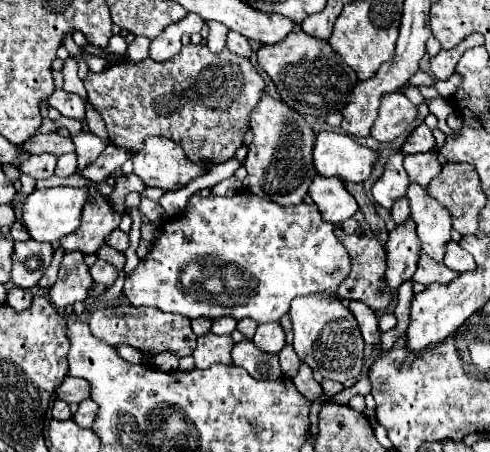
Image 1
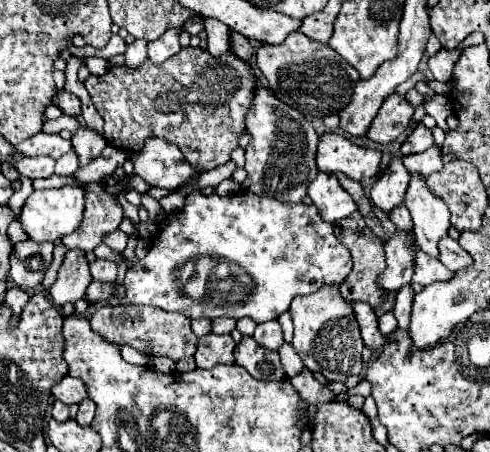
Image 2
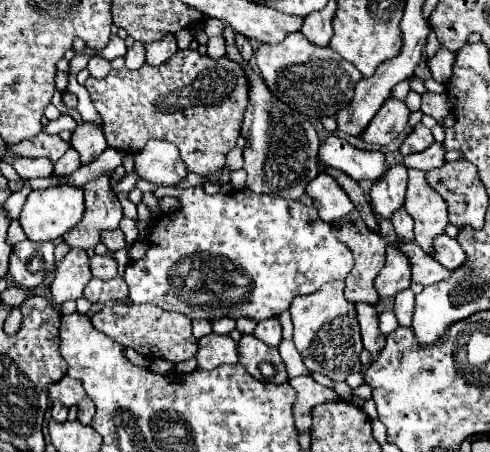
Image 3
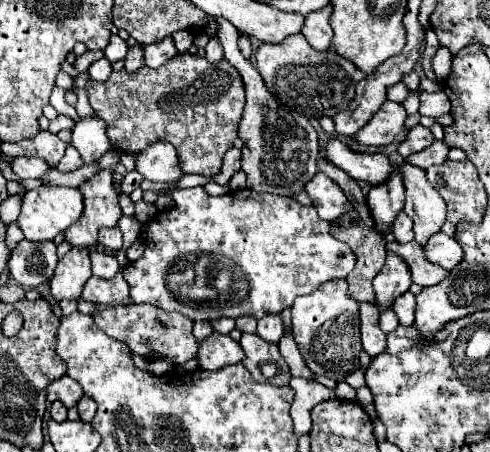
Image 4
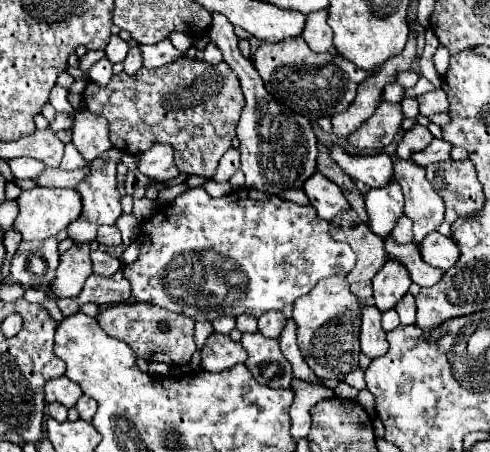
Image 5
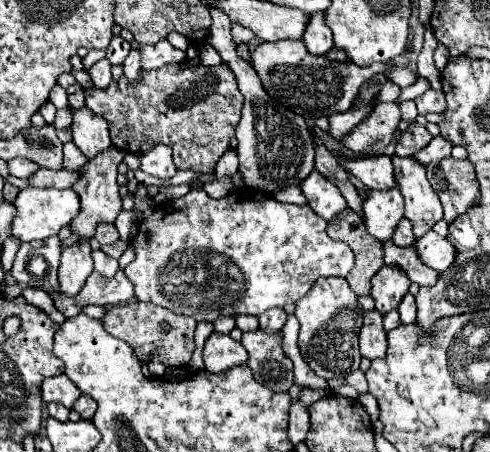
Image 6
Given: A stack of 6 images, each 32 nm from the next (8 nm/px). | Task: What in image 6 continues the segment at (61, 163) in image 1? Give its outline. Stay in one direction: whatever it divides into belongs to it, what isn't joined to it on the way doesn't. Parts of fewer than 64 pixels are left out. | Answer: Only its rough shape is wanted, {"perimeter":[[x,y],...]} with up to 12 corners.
{"perimeter":[[74,142],[64,144],[64,170],[80,170],[86,158]]}

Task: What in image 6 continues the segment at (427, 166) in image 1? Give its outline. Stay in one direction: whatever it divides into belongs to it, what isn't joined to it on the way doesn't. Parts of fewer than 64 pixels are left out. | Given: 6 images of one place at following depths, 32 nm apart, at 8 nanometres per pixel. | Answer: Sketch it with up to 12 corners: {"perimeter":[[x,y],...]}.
{"perimeter":[[432,138],[424,150],[414,154],[422,166],[448,158],[452,144]]}

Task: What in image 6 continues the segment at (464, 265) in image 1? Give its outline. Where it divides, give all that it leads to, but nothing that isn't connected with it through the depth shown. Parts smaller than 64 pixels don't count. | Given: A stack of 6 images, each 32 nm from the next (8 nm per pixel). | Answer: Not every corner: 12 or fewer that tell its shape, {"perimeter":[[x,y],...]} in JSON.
{"perimeter":[[428,232],[416,240],[420,260],[444,272],[456,260],[452,242]]}

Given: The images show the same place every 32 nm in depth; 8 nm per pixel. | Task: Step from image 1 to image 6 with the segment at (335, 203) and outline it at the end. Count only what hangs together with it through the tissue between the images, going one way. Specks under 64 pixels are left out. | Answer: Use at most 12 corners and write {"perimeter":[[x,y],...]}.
{"perimeter":[[316,170],[300,184],[308,206],[324,220],[348,206]]}

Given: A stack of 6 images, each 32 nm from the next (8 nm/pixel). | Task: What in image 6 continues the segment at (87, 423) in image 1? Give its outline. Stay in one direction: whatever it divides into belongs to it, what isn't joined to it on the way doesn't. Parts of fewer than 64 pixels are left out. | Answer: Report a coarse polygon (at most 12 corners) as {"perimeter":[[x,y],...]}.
{"perimeter":[[80,396],[74,410],[92,420],[96,402],[90,396]]}

